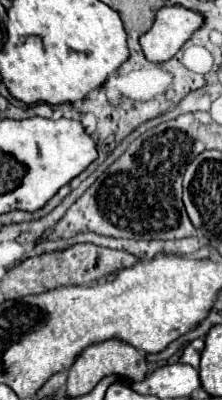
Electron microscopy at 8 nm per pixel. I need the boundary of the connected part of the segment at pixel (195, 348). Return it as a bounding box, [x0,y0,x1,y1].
[180,338,204,368]

